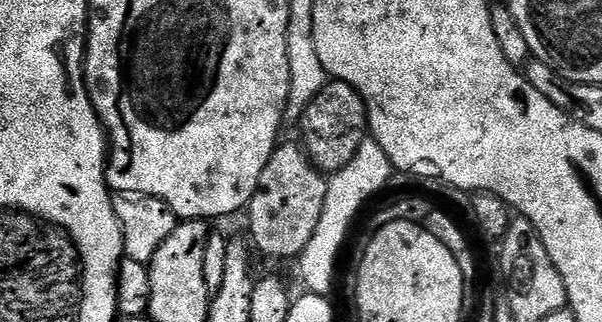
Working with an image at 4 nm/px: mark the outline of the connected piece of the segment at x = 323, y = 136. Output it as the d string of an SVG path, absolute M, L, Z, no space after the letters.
M328 80L315 98L305 108L300 126L302 146L309 159L322 173L332 175L343 169L357 153L369 133L369 117L365 99L351 85L341 80Z

